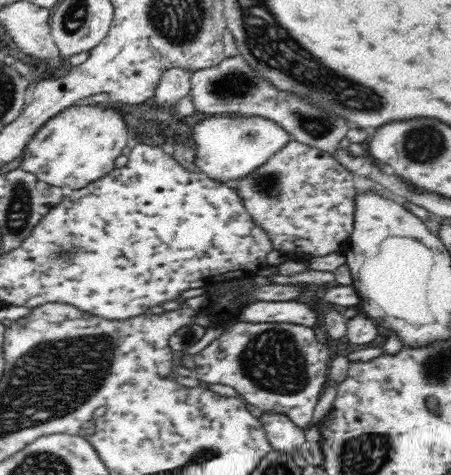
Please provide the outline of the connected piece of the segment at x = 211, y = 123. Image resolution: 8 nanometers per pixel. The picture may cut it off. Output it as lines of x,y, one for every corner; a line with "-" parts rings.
241,114
239,117
214,115
201,118
202,122
198,122
192,131
196,170
224,184
231,185
240,178
246,178
292,140
281,126
262,116

